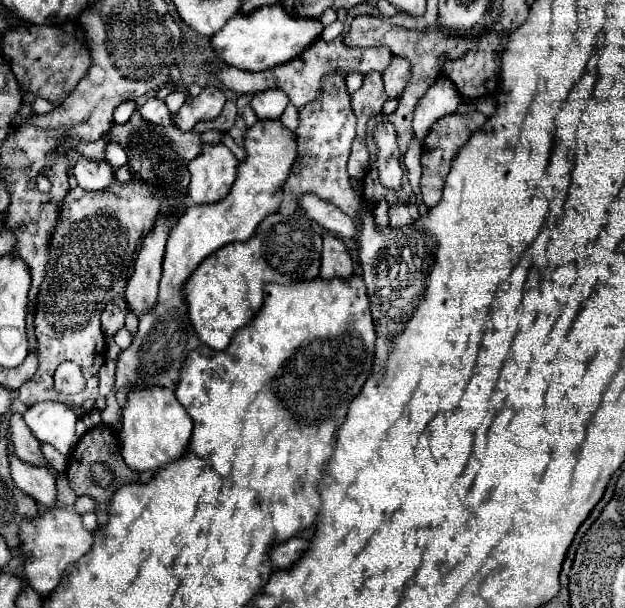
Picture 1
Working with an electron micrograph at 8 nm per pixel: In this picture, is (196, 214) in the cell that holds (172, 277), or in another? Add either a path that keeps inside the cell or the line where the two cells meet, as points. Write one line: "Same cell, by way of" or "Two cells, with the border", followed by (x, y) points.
Same cell, by way of (178, 260)

